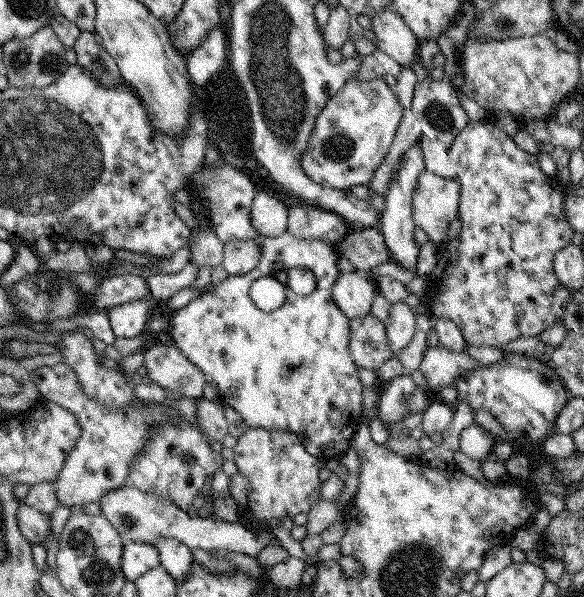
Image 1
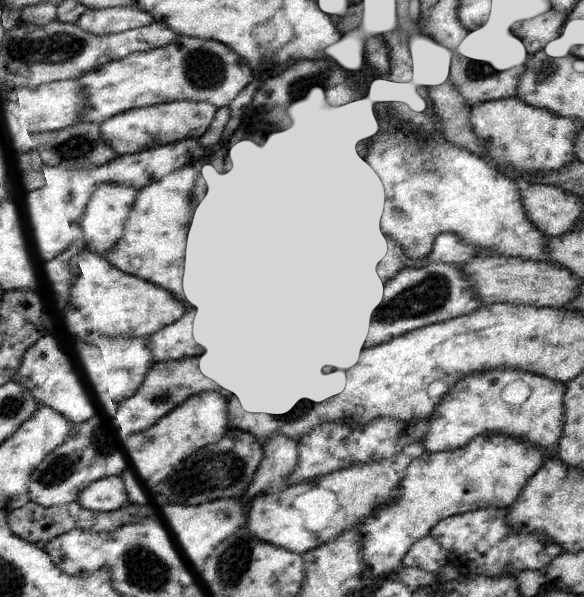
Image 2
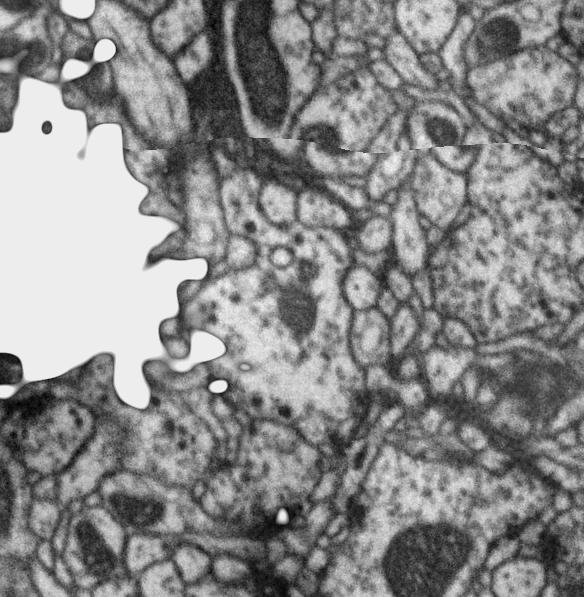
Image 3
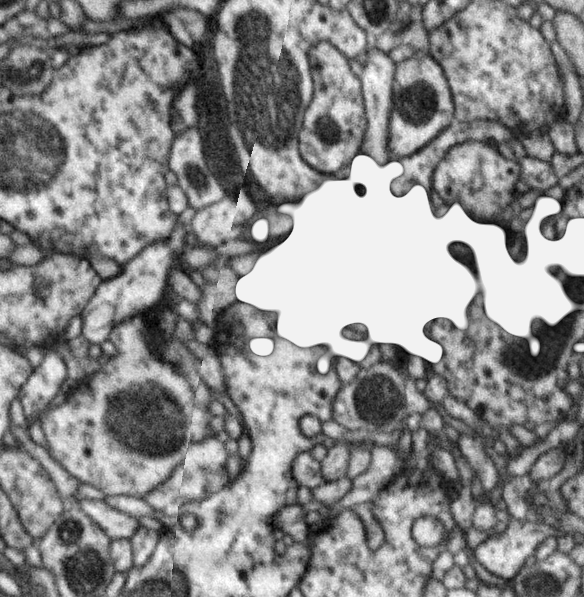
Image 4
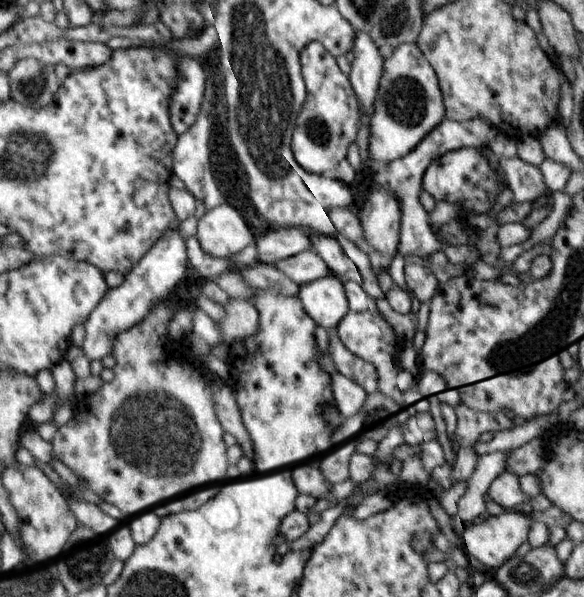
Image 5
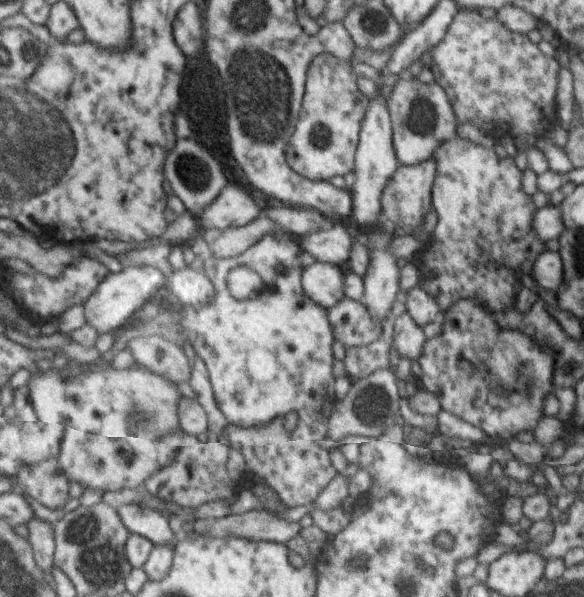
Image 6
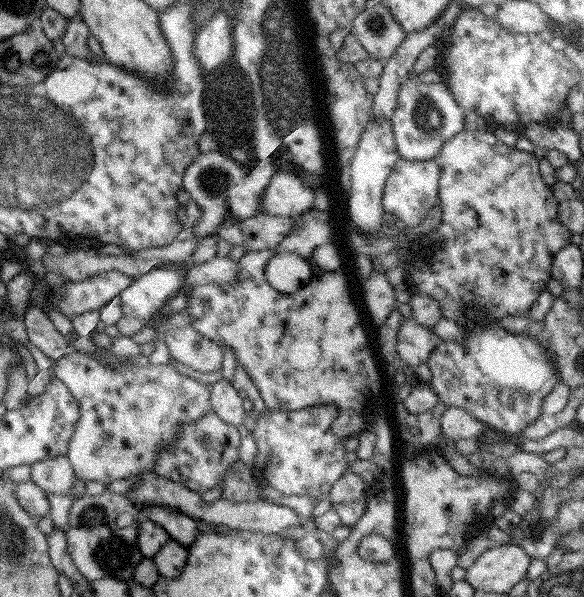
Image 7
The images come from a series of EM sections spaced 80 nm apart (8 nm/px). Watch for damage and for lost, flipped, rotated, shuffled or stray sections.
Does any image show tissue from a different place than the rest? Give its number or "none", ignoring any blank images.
2

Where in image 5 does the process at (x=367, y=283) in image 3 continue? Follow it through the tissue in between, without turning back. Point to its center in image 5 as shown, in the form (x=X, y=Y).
(x=325, y=299)

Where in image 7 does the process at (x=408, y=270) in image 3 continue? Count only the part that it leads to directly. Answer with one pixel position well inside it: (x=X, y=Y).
(x=376, y=157)

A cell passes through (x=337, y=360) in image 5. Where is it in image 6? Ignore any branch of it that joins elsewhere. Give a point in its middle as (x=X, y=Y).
(x=360, y=363)

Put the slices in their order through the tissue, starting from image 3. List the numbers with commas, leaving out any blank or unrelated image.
3, 1, 7, 6, 4, 5

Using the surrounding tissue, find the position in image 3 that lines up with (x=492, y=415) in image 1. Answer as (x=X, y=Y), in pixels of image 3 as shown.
(x=495, y=405)

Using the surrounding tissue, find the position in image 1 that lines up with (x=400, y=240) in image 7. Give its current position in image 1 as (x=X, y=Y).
(x=422, y=255)

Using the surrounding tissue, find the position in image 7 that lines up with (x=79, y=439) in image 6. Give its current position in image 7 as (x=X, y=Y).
(x=87, y=428)

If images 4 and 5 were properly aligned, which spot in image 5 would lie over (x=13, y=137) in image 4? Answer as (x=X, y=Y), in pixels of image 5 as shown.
(x=20, y=142)

